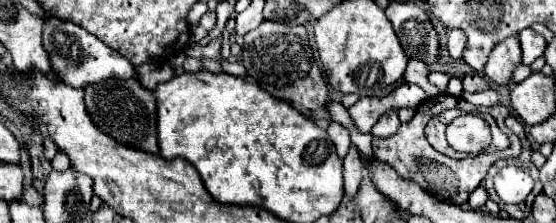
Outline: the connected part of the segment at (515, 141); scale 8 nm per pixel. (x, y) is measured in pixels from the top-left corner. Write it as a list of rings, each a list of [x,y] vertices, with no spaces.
[[[437,95],[427,99],[423,105],[417,107],[417,113],[411,121],[401,123],[399,131],[387,139],[377,139],[373,137],[373,151],[375,157],[381,163],[387,163],[389,167],[393,167],[397,171],[397,175],[401,179],[409,179],[411,183],[421,185],[425,191],[429,191],[431,195],[435,195],[435,199],[441,199],[443,203],[455,203],[455,205],[463,205],[469,199],[469,193],[485,179],[489,167],[499,161],[499,159],[507,159],[507,157],[517,157],[521,153],[521,139],[513,133],[505,125],[505,119],[510,115],[510,111],[502,104],[495,107],[479,107],[483,112],[491,113],[496,120],[497,125],[504,131],[511,141],[511,147],[505,151],[497,151],[497,153],[483,153],[483,155],[475,155],[475,157],[465,157],[465,159],[451,159],[439,151],[435,151],[427,137],[425,137],[425,125],[431,117],[439,115],[443,109],[453,109],[457,107],[459,101],[457,97],[451,95]]]

